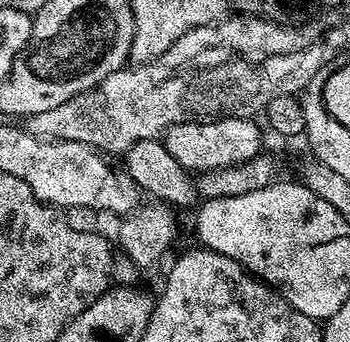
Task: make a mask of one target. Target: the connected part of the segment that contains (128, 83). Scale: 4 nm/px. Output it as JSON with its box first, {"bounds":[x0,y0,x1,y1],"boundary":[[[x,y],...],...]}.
{"bounds":[25,21,281,156],"boundary":[[[219,21],[212,22],[210,26],[202,26],[201,28],[193,28],[189,32],[185,32],[185,36],[181,36],[181,40],[177,40],[173,44],[173,48],[169,48],[165,52],[161,52],[161,56],[157,56],[157,60],[152,62],[141,62],[138,64],[128,65],[126,68],[113,72],[109,76],[105,76],[105,80],[101,80],[101,84],[97,84],[93,88],[89,88],[85,92],[81,92],[77,96],[73,96],[73,100],[65,100],[65,104],[61,104],[58,108],[49,108],[49,112],[37,112],[33,117],[26,119],[25,129],[28,134],[32,134],[34,138],[46,140],[49,142],[80,142],[86,146],[91,146],[94,150],[102,152],[104,155],[112,156],[118,154],[123,156],[127,150],[133,148],[138,141],[149,140],[150,138],[158,139],[167,133],[169,128],[173,128],[182,122],[214,122],[217,118],[249,118],[254,119],[255,113],[266,111],[269,104],[269,96],[275,92],[275,88],[281,86],[281,80],[277,78],[277,74],[273,74],[271,66],[261,66],[257,72],[251,70],[251,60],[243,60],[243,46],[235,46],[233,42],[229,42],[229,38],[223,40]]]}

